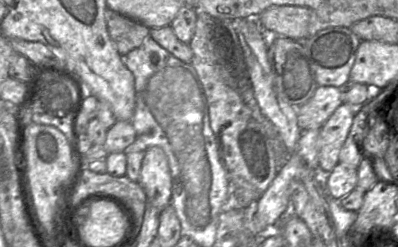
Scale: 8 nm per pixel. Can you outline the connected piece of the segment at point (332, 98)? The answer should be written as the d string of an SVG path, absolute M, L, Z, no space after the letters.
M318 86L313 96L297 108L301 130L320 129L335 109L342 104L337 87Z

